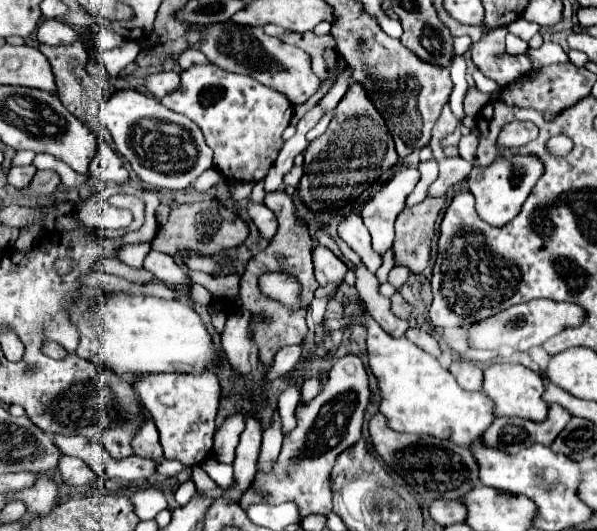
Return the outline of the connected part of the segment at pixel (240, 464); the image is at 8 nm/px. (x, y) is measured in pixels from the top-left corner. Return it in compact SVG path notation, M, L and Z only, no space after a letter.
M250 417L246 421L246 429L236 447L236 459L232 463L234 477L236 477L236 489L226 491L224 497L240 499L242 491L250 485L252 477L256 475L256 459L260 453L260 439L262 439L262 425Z

